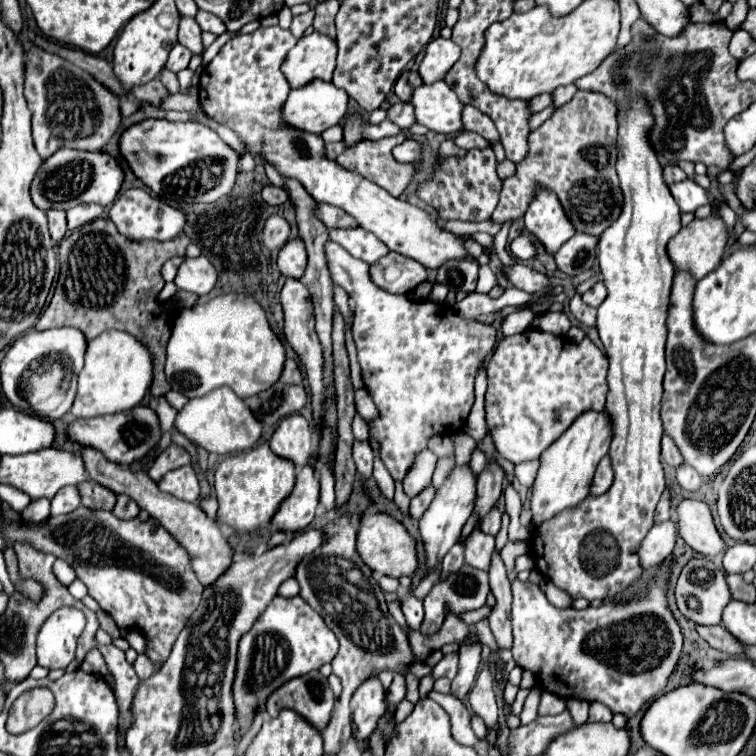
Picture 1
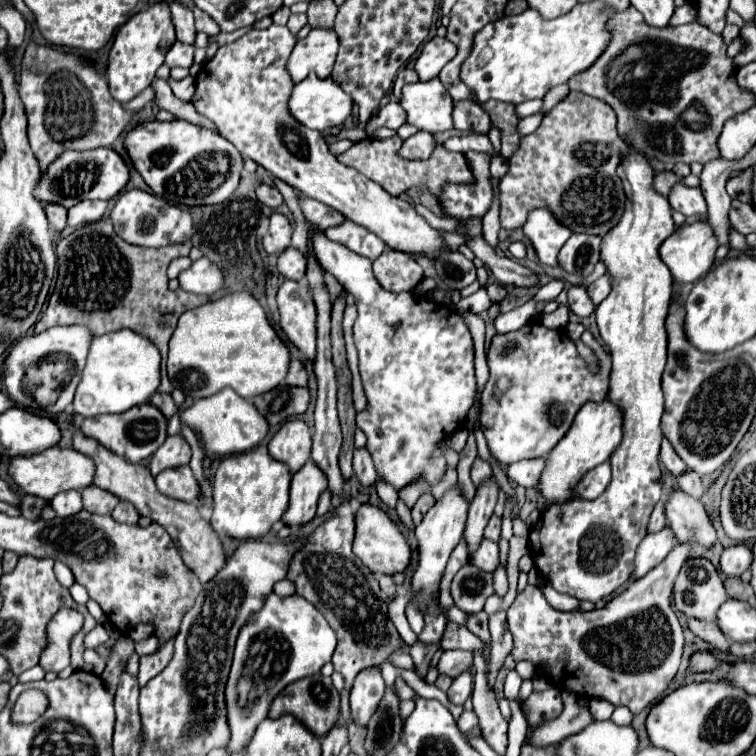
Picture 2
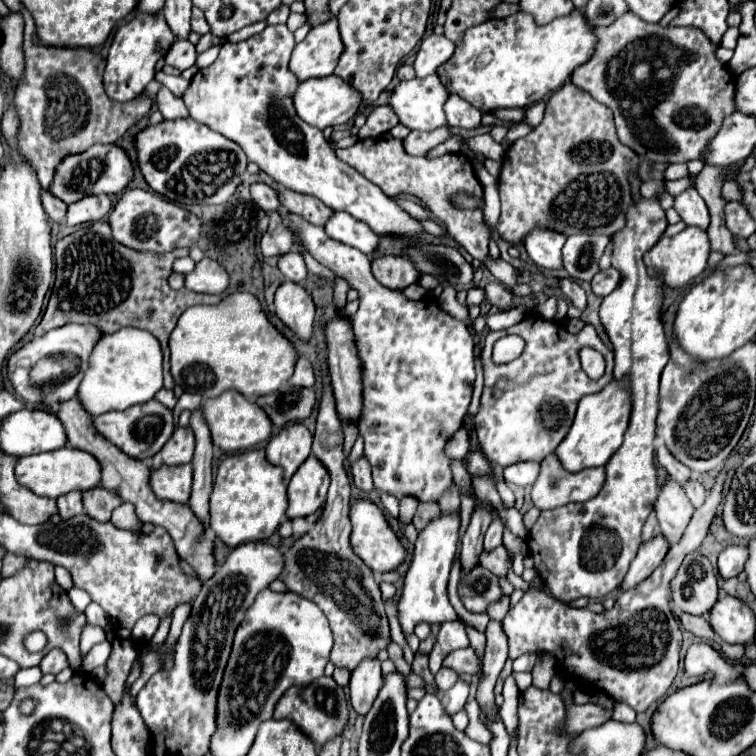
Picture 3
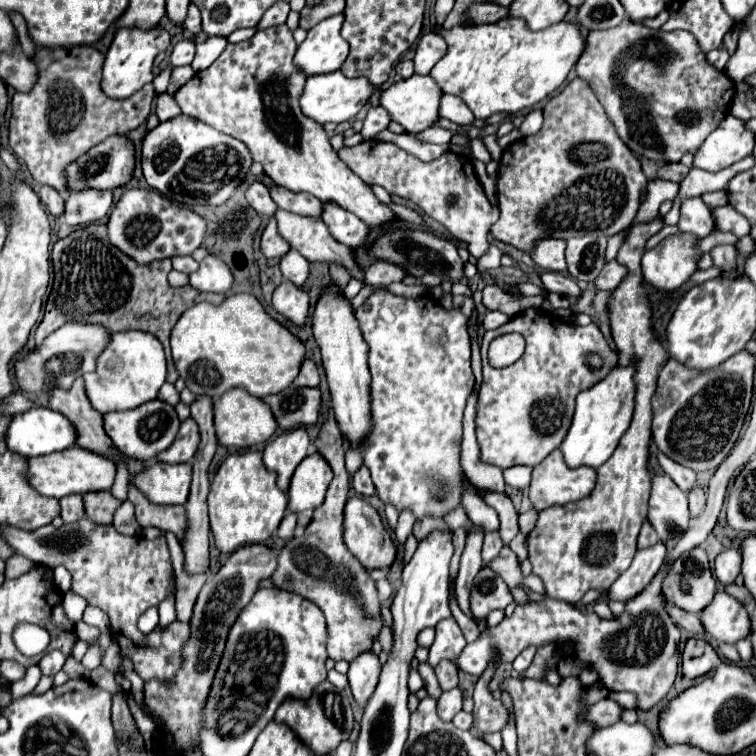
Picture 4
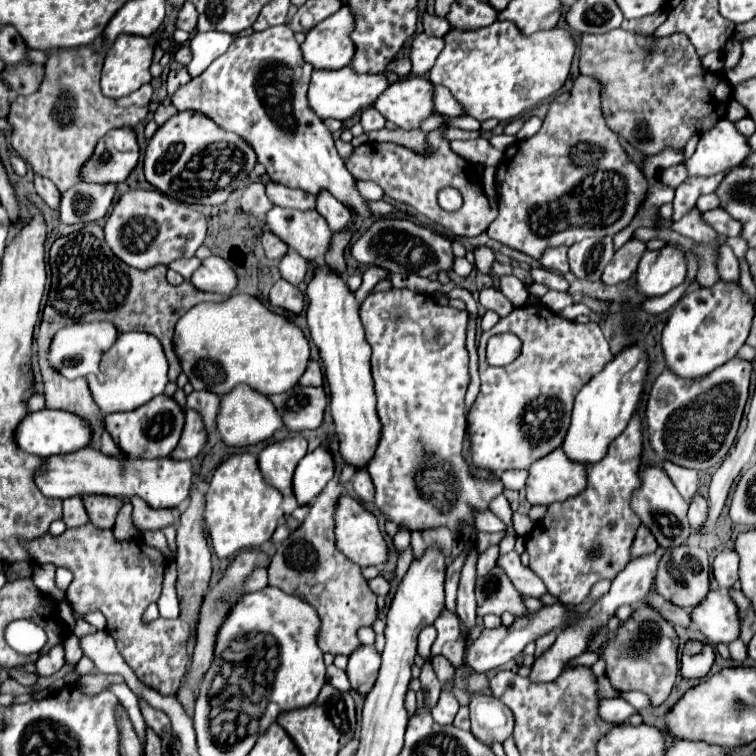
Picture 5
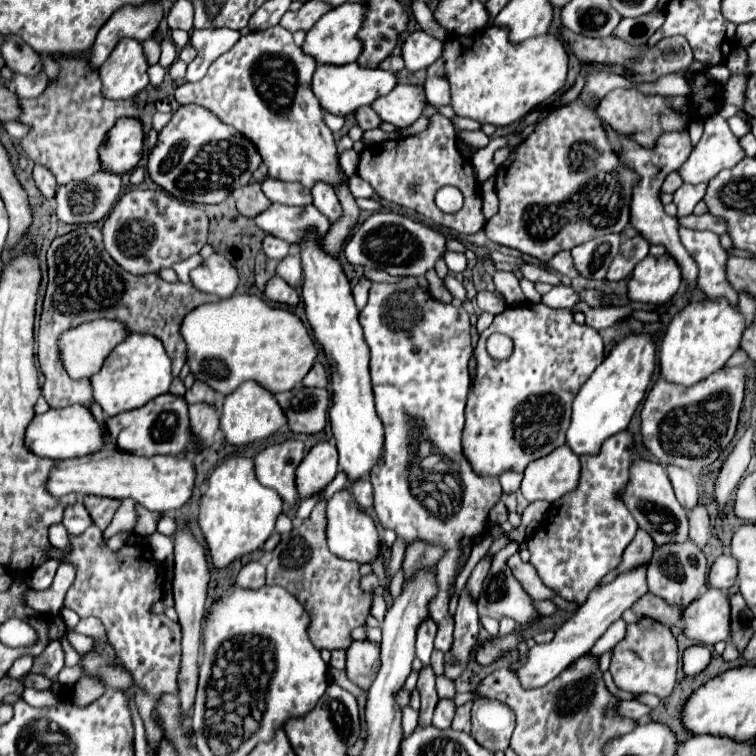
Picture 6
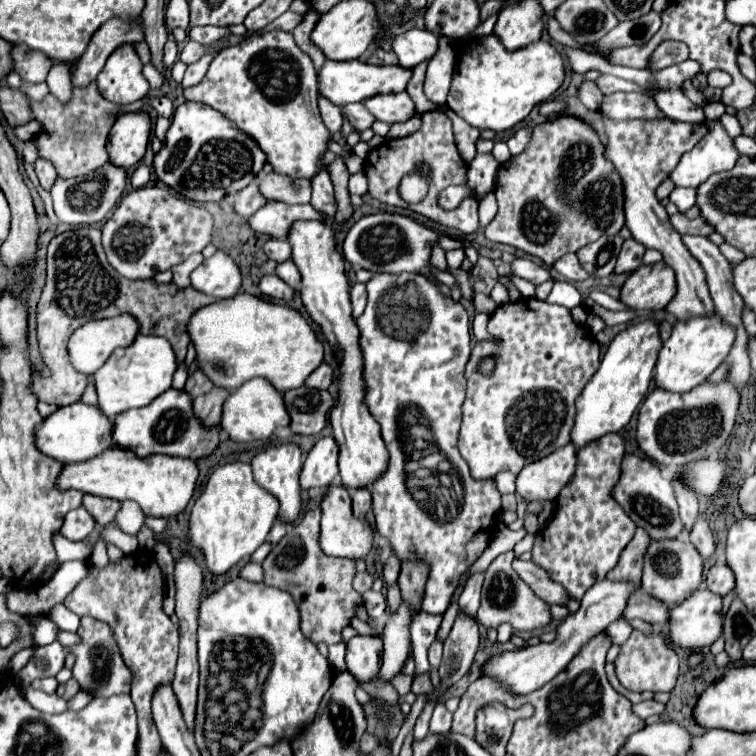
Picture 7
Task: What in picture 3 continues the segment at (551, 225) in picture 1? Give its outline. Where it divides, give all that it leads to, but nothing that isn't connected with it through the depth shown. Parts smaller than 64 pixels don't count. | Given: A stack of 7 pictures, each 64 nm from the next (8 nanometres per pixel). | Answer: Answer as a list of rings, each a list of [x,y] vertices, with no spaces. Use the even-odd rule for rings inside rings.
[[[534,228],[528,232],[524,246],[528,250],[528,256],[542,268],[548,270],[560,270],[562,268],[562,246],[566,242],[566,236],[560,232],[548,232],[546,228]]]

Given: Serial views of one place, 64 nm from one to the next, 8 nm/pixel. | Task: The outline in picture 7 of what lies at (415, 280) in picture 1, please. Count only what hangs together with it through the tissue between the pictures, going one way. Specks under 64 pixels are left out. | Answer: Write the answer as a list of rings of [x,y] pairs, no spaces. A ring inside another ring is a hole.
[[[356,282],[350,290],[352,296],[352,308],[354,308],[354,318],[358,318],[364,312],[366,306],[366,284],[364,282]]]

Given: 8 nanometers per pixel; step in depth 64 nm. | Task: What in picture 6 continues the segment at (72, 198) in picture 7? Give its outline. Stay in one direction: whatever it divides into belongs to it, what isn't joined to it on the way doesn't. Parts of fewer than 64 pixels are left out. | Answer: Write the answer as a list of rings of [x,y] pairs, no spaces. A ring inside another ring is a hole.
[[[96,172],[84,182],[70,182],[66,186],[60,186],[56,192],[56,214],[60,222],[64,224],[90,224],[102,220],[114,206],[118,194],[120,194],[122,180],[116,174],[108,172]]]

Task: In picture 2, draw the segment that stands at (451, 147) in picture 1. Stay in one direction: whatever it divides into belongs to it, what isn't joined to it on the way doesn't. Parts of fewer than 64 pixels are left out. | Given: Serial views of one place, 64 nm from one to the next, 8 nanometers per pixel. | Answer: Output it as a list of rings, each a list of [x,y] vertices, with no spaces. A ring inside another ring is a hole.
[[[392,136],[392,138],[386,138],[386,140],[366,138],[366,140],[360,140],[360,142],[352,144],[352,148],[346,150],[344,154],[340,154],[338,160],[342,164],[350,166],[350,168],[356,168],[366,178],[378,182],[392,196],[400,196],[410,186],[420,186],[420,184],[424,184],[428,188],[428,192],[432,196],[436,196],[436,194],[440,194],[442,184],[448,182],[448,180],[462,182],[462,184],[470,184],[474,180],[462,152],[450,152],[444,146],[436,146],[436,150],[432,152],[432,156],[428,160],[402,160],[398,156],[400,146],[402,146],[400,136]]]

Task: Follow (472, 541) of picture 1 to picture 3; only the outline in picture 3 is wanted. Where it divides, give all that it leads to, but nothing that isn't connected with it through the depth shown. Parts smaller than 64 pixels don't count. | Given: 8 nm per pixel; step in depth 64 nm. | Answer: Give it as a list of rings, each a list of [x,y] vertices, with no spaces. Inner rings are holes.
[[[504,546],[494,548],[492,552],[482,552],[480,554],[480,566],[488,568],[496,576],[506,576],[508,570],[508,552]]]

